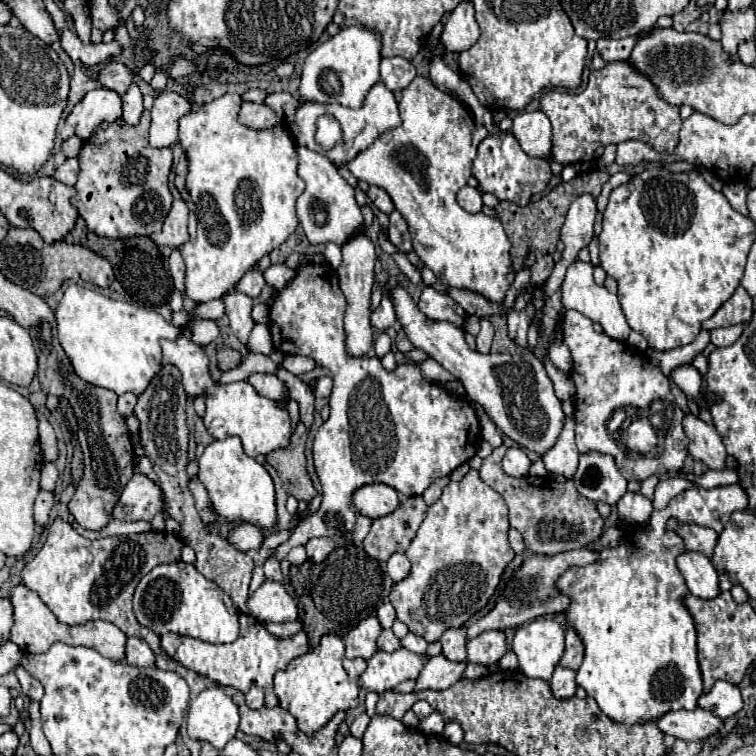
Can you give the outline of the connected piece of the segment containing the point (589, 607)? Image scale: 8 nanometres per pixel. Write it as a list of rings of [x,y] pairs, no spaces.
[[[701,486],[689,488],[675,496],[665,510],[653,510],[651,520],[639,526],[637,532],[627,534],[627,540],[617,548],[599,548],[599,562],[583,568],[569,568],[557,582],[557,588],[571,598],[565,616],[577,630],[585,644],[585,660],[577,670],[577,684],[587,690],[599,704],[601,712],[619,724],[645,724],[675,710],[695,710],[703,692],[703,678],[697,662],[697,634],[693,618],[689,616],[683,598],[687,584],[677,570],[675,558],[683,552],[683,540],[675,532],[667,532],[667,518],[675,516],[679,522],[695,522],[721,532],[735,510],[747,508],[747,494],[741,486],[721,486],[705,490]]]

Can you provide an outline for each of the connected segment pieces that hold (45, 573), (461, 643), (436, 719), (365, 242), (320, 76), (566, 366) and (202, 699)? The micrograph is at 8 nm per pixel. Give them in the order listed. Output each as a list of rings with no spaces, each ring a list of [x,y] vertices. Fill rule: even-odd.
[[[57,518],[49,526],[47,540],[37,556],[23,568],[23,584],[37,592],[39,598],[51,608],[63,624],[85,624],[89,620],[107,620],[121,628],[127,636],[139,636],[149,642],[155,654],[171,660],[159,642],[159,636],[145,626],[139,626],[131,610],[133,590],[139,580],[151,572],[157,564],[171,564],[181,560],[181,548],[185,542],[181,536],[167,532],[145,532],[145,534],[125,534],[109,536],[101,540],[85,540],[73,530],[73,526]],[[89,550],[89,560],[87,560]]]
[[[459,626],[459,628],[447,628],[441,636],[441,644],[443,644],[443,654],[453,660],[453,662],[463,662],[467,658],[465,652],[465,644],[467,644],[467,628]]]
[[[433,712],[433,714],[427,716],[425,720],[421,720],[419,726],[421,726],[423,732],[429,736],[429,734],[441,734],[445,722],[443,722],[443,716],[439,716],[439,712]]]
[[[353,236],[345,246],[343,246],[343,264],[337,268],[337,278],[341,284],[341,290],[347,298],[347,310],[345,310],[345,346],[347,354],[353,358],[365,356],[367,350],[373,346],[373,328],[369,322],[371,314],[371,286],[375,282],[373,276],[373,266],[375,266],[375,246],[373,242],[365,236]]]
[[[345,28],[321,46],[310,52],[303,64],[299,96],[307,102],[319,104],[341,104],[349,108],[359,108],[367,92],[379,82],[379,62],[381,62],[381,40],[377,32],[367,28]]]
[[[563,340],[551,342],[551,346],[549,346],[549,360],[553,362],[555,368],[559,368],[563,372],[571,370],[573,358],[571,358],[571,352],[569,352],[569,348],[567,348],[567,344]]]
[[[205,688],[189,706],[187,734],[193,740],[211,742],[223,748],[239,728],[239,712],[235,702],[219,688]]]

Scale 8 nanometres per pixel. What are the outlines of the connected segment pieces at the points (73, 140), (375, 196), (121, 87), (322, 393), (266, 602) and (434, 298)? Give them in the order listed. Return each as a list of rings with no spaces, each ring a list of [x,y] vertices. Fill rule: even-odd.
[[[71,136],[69,140],[63,142],[63,152],[65,152],[65,156],[79,156],[81,148],[83,148],[83,140],[81,140],[79,136]]]
[[[369,186],[367,196],[369,196],[369,200],[371,200],[381,212],[391,214],[391,212],[395,210],[395,208],[393,208],[393,202],[391,202],[391,198],[389,198],[389,194],[387,194],[383,188],[379,188],[379,186]]]
[[[109,62],[99,72],[99,82],[109,90],[125,94],[133,82],[133,70],[123,62]]]
[[[329,376],[319,378],[317,384],[315,384],[315,396],[317,398],[327,398],[331,394],[331,388],[333,388],[333,380]]]
[[[265,580],[247,600],[247,614],[259,622],[293,622],[299,618],[295,600],[273,580]]]
[[[425,286],[419,302],[419,310],[433,322],[451,322],[453,326],[463,326],[465,324],[465,310],[447,294],[435,290],[433,286]]]

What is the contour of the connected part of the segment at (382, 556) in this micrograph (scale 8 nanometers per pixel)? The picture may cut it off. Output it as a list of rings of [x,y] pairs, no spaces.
[[[411,496],[389,516],[373,520],[371,530],[363,540],[365,552],[379,562],[387,562],[395,552],[405,554],[425,518],[425,512],[427,504],[423,498]]]

